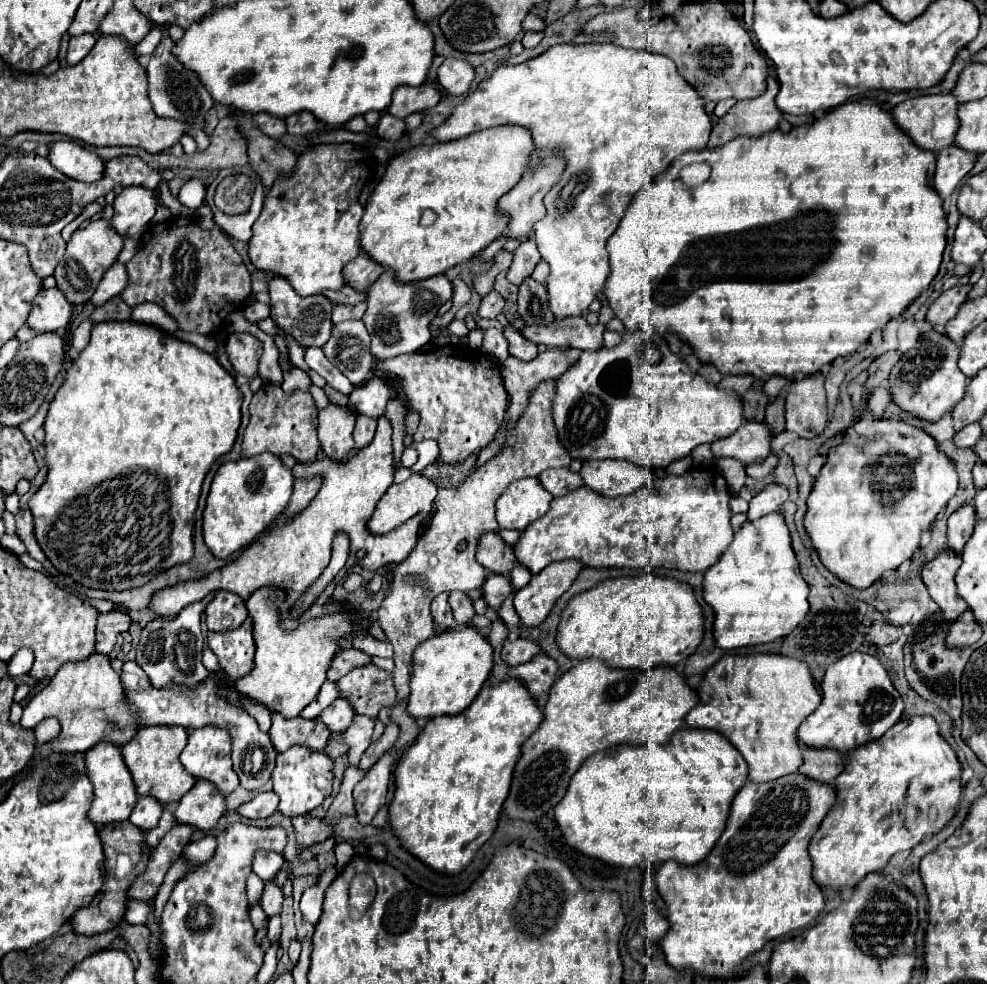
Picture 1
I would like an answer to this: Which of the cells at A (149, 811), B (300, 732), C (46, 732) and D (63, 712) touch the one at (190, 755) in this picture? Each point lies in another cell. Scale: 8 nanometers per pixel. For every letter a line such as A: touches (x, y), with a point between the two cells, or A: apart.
A: apart
B: apart
C: apart
D: apart

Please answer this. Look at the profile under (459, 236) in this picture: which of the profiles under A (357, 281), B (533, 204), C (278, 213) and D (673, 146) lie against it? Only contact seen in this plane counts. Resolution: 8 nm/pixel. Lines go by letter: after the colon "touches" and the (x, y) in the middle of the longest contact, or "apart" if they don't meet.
A: touches (373, 261)
B: touches (502, 196)
C: touches (359, 230)
D: touches (494, 127)

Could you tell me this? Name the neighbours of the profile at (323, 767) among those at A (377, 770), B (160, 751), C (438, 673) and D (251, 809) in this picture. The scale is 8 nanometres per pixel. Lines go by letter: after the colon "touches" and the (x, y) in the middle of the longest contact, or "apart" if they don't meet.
A: apart
B: apart
C: apart
D: touches (277, 798)

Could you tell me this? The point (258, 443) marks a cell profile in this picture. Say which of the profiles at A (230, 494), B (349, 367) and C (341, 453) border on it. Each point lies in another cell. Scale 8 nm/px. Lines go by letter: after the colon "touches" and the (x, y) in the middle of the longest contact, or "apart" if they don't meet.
A: touches (260, 453)
B: apart
C: touches (318, 438)

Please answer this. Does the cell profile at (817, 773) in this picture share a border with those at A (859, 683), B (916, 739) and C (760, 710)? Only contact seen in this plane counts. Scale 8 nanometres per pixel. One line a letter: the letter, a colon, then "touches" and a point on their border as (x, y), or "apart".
A: touches (824, 749)
B: touches (842, 770)
C: touches (802, 758)

